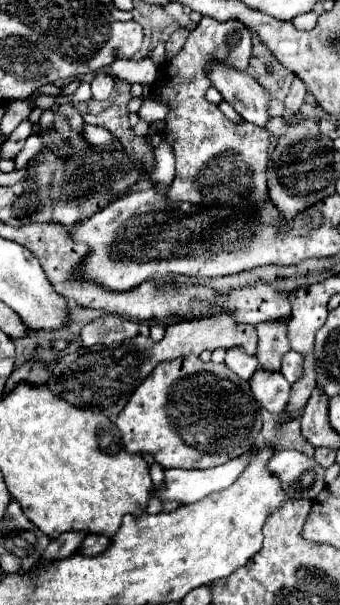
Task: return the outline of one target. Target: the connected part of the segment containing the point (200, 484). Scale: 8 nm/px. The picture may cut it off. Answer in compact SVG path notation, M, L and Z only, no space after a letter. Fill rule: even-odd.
M251 446L245 454L231 458L229 462L205 470L165 470L165 486L155 488L153 496L161 496L163 500L179 500L183 504L197 502L213 492L219 492L231 486L239 474L249 464L249 458L259 450L259 446Z

